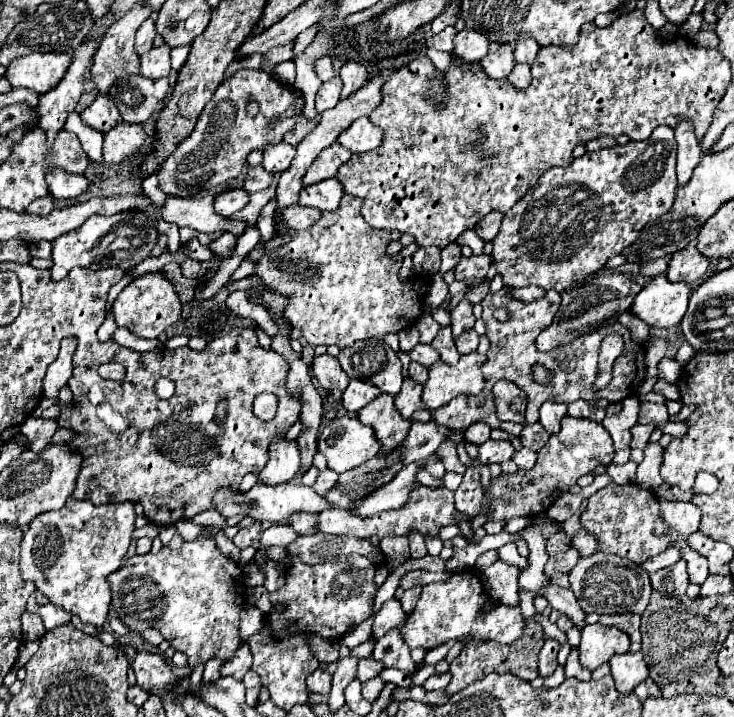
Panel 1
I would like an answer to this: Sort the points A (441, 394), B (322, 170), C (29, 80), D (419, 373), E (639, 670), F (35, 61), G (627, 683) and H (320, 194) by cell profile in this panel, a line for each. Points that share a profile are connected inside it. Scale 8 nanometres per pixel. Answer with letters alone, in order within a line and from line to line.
A
B
C F
D
E G
H

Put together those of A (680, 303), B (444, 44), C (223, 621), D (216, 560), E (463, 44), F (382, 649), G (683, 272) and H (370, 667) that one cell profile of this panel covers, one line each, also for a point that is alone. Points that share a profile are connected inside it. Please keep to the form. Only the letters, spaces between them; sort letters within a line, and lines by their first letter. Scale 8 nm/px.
A
B
C D
E
F
G
H

